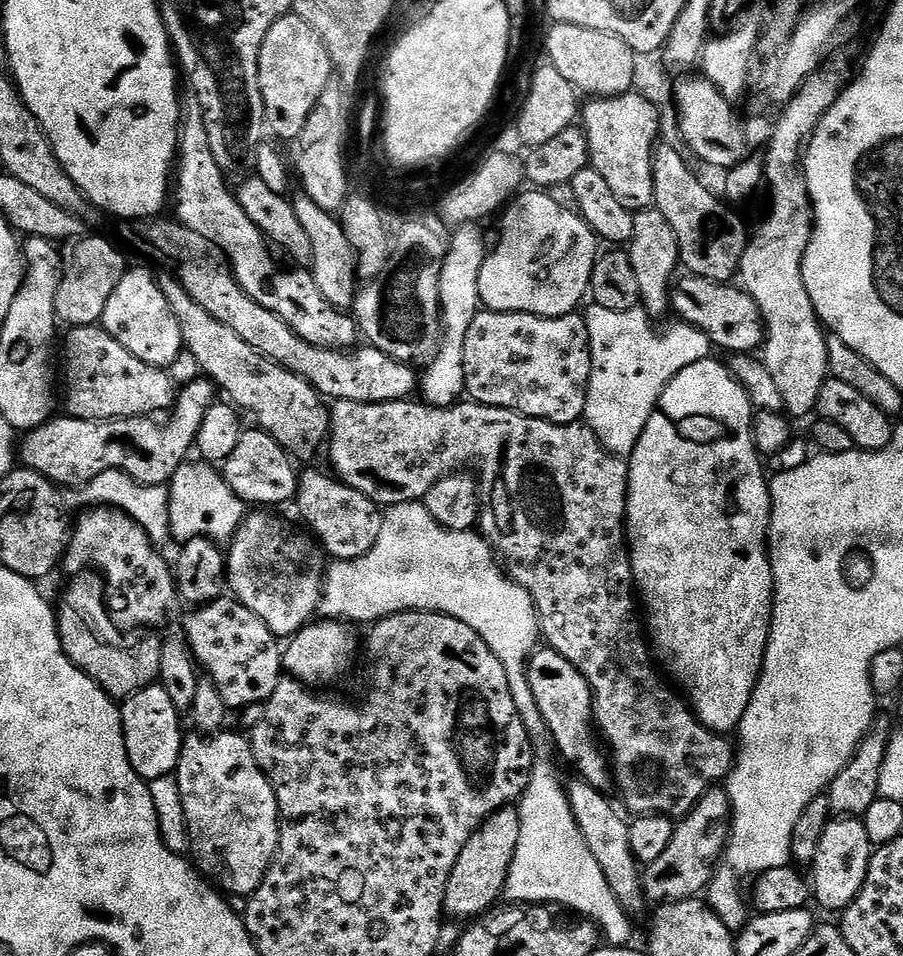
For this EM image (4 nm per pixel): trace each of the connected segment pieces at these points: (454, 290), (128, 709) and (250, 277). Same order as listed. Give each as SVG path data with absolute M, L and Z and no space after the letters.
M460 226L455 229L456 237L450 240L444 254L444 265L440 275L440 322L442 335L440 349L431 364L423 369L422 379L418 388L422 395L423 403L432 404L436 408L450 408L465 395L464 390L464 347L466 346L466 330L470 330L470 322L474 322L476 315L482 311L478 278L482 274L484 260L490 251L489 245L484 245L484 236L476 226Z
M157 682L146 690L138 690L138 694L123 701L120 717L126 754L130 758L130 766L134 766L137 774L149 782L173 775L180 761L186 732L185 729L180 729L182 714L174 706L170 694L166 694L164 687Z
M199 103L196 104L189 108L187 105L182 112L178 167L174 172L175 219L223 253L233 276L240 283L240 288L246 290L246 294L250 294L250 298L254 298L258 306L266 306L266 310L278 314L278 318L282 318L282 322L286 322L286 326L290 326L290 330L294 330L298 338L319 348L351 349L357 343L356 336L358 340L355 319L347 311L330 306L330 302L322 298L318 286L314 286L311 271L280 270L284 272L276 276L278 264L268 241L264 239L258 226L254 226L254 222L246 218L233 189L228 189L229 181L224 171L220 169L218 162L214 162L214 154L210 151L206 112Z

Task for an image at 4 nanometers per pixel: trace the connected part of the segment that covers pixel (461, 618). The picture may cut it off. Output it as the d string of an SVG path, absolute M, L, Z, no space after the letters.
M415 500L391 505L384 512L378 542L374 542L365 556L357 560L332 560L327 565L324 597L320 600L318 612L326 620L365 626L371 626L376 621L399 612L437 612L458 618L458 622L466 622L466 626L470 626L470 630L477 632L482 642L494 650L494 658L502 662L506 678L510 682L510 694L514 694L514 706L518 706L518 714L529 736L539 738L540 735L545 735L544 719L542 714L538 714L538 706L534 702L534 694L530 694L528 681L528 660L542 640L540 620L536 617L536 607L530 594L526 594L526 590L522 590L522 586L515 584L508 577L507 571L502 570L501 561L483 536L475 531L455 532L443 528L434 514L426 510L423 502Z

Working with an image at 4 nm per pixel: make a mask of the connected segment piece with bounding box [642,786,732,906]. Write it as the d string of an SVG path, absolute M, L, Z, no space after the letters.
M723 787L711 788L698 803L689 810L688 815L676 824L676 832L670 838L670 846L653 864L642 872L645 897L659 906L668 901L689 900L699 897L700 891L711 885L718 865L728 844L728 833L732 819L732 803Z

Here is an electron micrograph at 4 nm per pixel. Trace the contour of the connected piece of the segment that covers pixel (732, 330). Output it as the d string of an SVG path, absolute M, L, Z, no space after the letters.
M684 274L671 286L670 308L680 315L677 317L683 323L702 330L717 349L725 348L728 354L752 354L765 341L764 323L754 298L740 286L732 287L731 283L719 284L701 276Z

